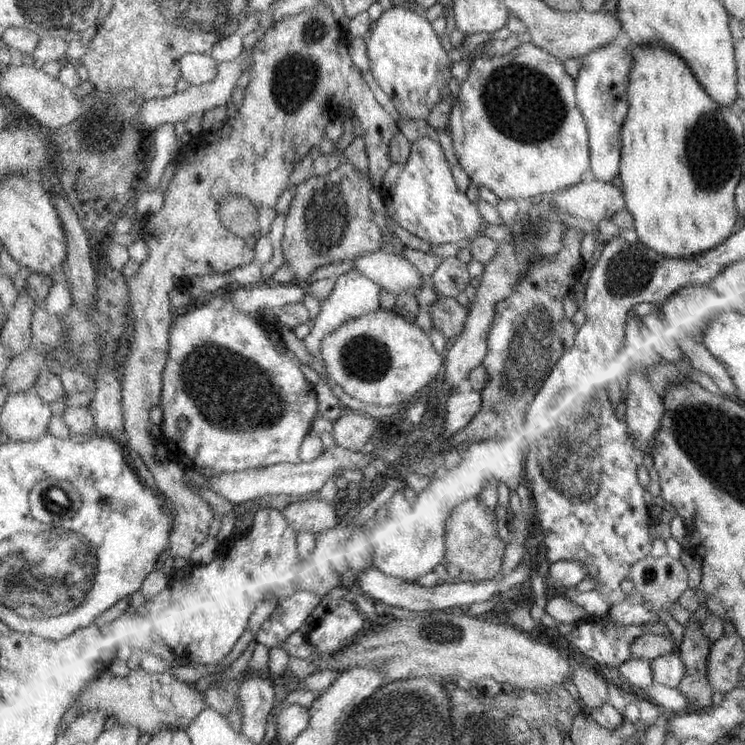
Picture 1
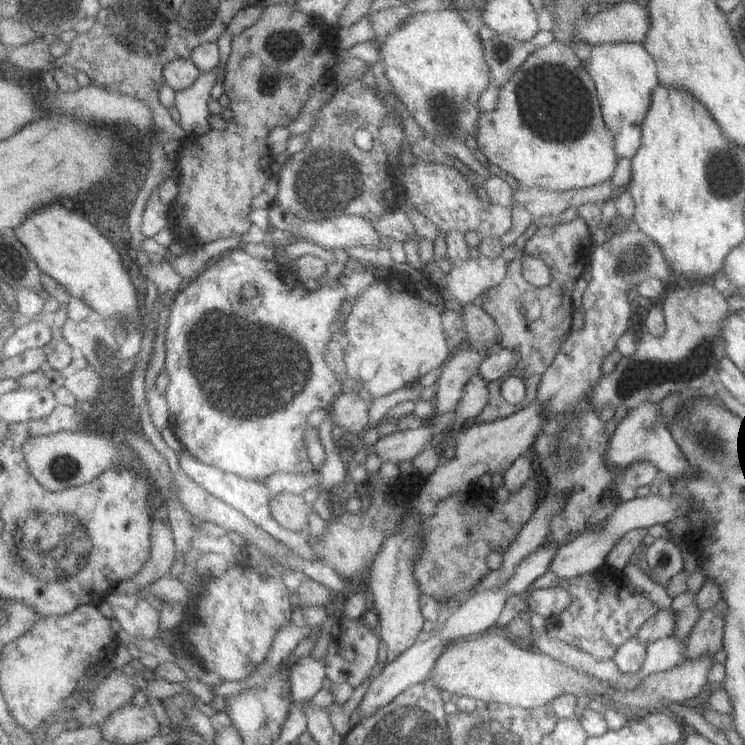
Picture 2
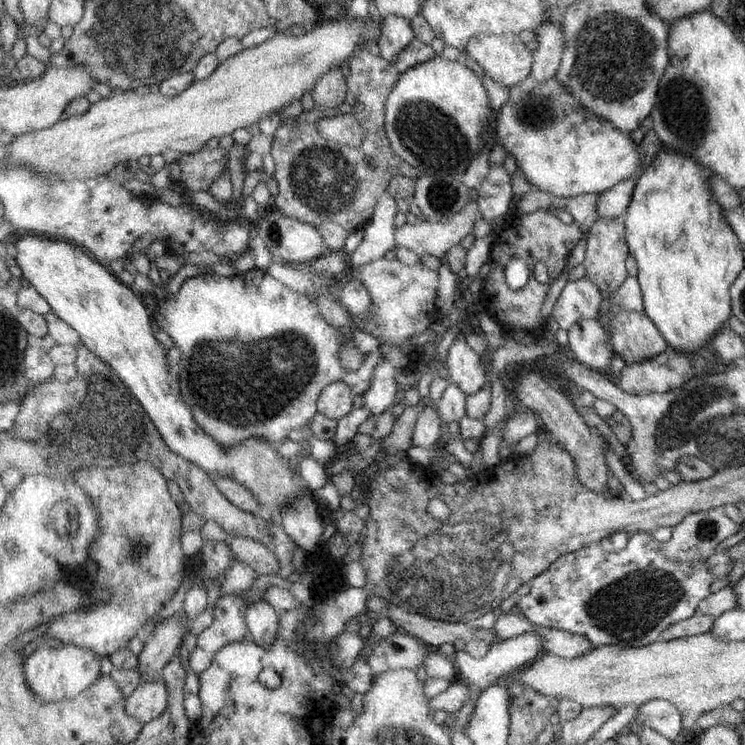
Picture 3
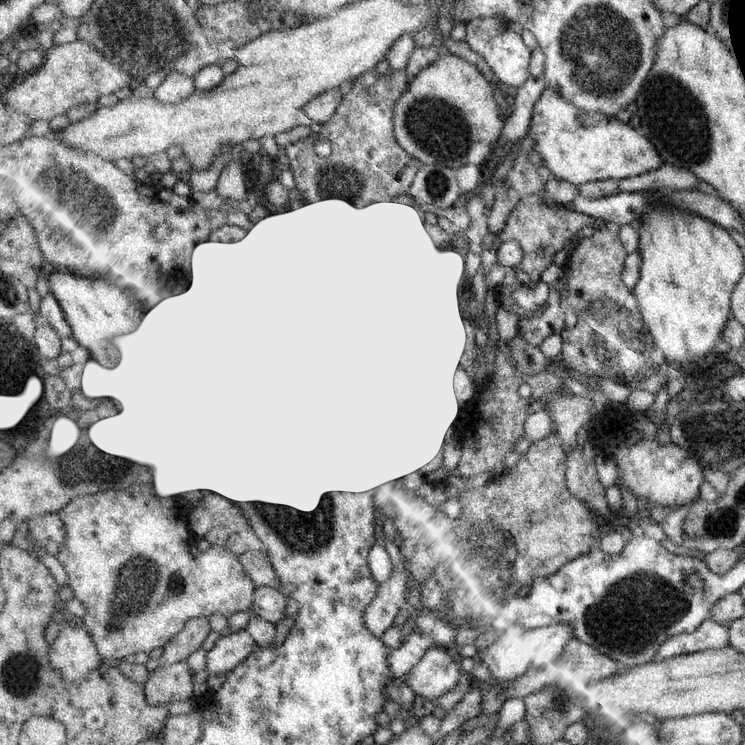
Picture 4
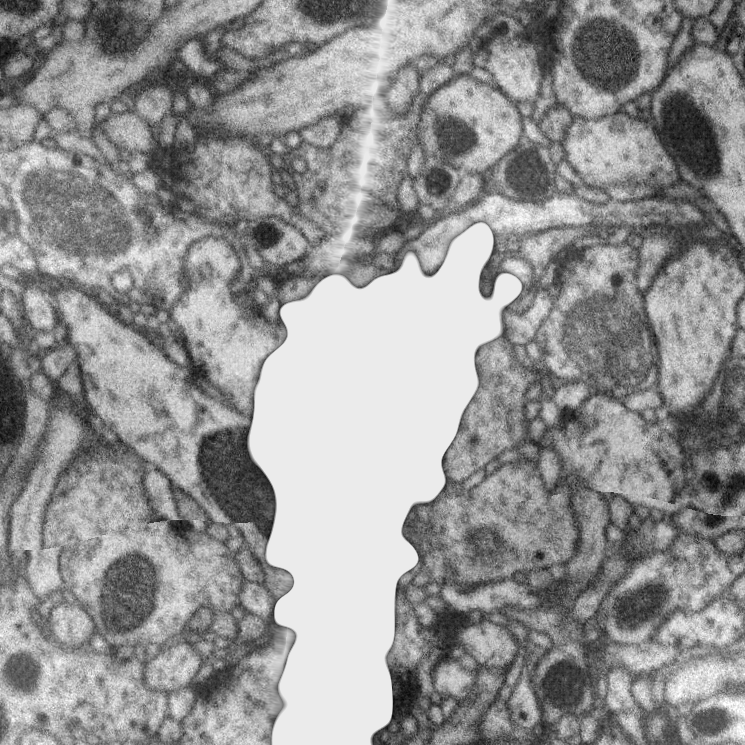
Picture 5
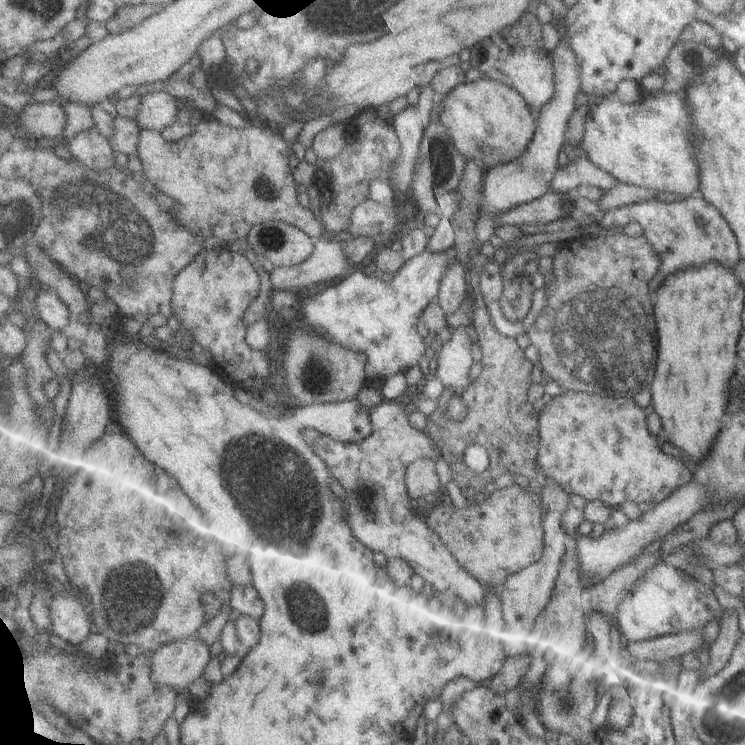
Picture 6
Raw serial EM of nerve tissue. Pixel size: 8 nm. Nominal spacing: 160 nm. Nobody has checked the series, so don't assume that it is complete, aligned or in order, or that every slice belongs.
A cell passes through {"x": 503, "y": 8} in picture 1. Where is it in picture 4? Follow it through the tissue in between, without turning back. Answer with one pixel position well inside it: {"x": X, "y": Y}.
{"x": 509, "y": 58}

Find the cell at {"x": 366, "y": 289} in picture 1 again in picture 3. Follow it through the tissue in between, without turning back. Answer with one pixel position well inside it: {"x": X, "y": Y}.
{"x": 254, "y": 352}

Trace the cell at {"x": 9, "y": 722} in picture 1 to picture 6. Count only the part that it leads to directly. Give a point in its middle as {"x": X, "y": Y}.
{"x": 71, "y": 620}

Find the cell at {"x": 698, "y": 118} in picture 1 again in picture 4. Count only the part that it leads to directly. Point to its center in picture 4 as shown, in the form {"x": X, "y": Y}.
{"x": 689, "y": 267}

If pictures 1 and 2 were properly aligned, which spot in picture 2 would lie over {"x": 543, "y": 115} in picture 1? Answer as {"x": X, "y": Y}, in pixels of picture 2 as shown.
{"x": 563, "y": 112}

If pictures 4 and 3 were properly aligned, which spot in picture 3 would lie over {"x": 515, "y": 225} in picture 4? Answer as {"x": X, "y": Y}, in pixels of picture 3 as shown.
{"x": 520, "y": 237}

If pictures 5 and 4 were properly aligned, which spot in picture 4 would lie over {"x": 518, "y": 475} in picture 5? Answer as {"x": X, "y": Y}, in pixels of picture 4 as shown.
{"x": 532, "y": 484}

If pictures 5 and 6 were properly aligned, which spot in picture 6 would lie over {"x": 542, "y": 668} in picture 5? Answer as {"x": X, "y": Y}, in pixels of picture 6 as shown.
{"x": 540, "y": 686}

